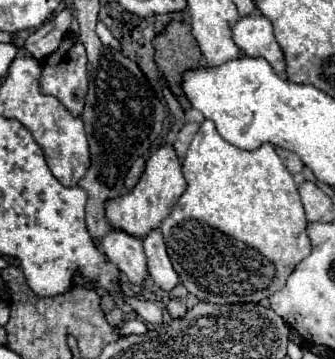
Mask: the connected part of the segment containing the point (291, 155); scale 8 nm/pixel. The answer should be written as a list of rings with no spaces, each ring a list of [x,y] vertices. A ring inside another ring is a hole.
[[[275,148],[277,150],[277,156],[283,160],[285,168],[291,172],[291,174],[299,174],[305,166],[301,162],[301,158],[295,154],[295,152],[289,152],[289,150],[283,150],[283,148]]]

